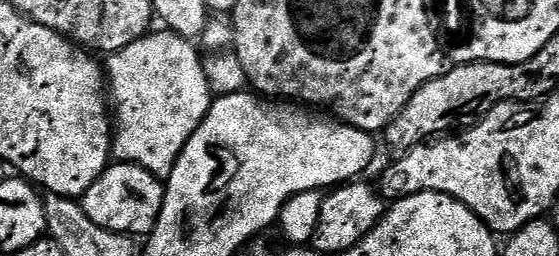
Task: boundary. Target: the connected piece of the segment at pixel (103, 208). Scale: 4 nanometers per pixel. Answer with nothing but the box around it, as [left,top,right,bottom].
[80,162,166,238]

